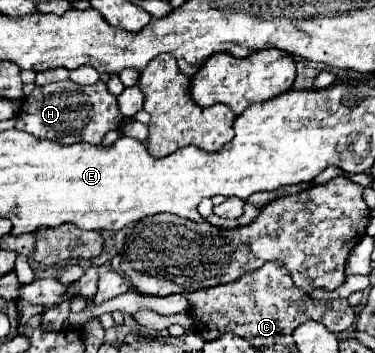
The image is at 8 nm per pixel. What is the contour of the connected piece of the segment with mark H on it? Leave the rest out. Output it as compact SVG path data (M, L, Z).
M73 80L51 82L43 88L35 86L35 90L21 102L17 114L17 130L25 130L41 140L53 140L63 146L87 142L101 144L103 136L109 130L117 130L123 114L117 108L117 98L107 90L105 82L97 82L91 86L75 84Z

